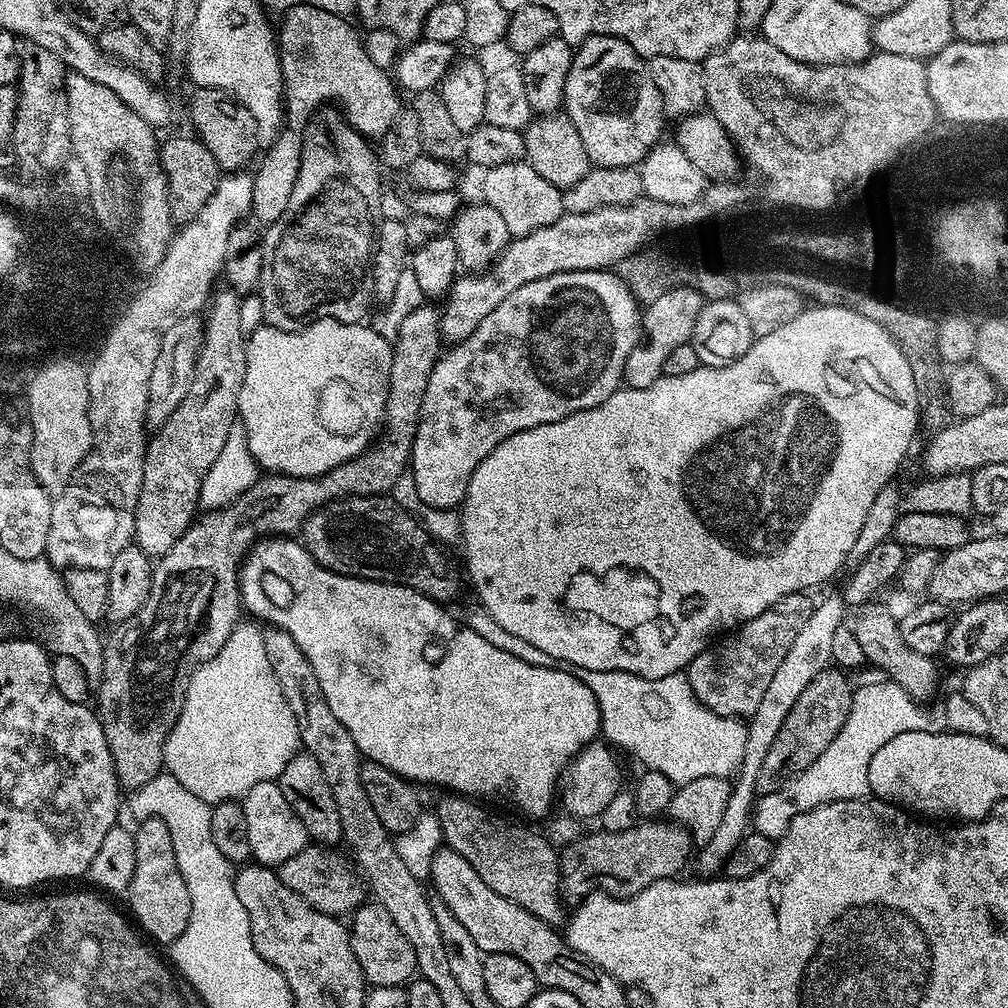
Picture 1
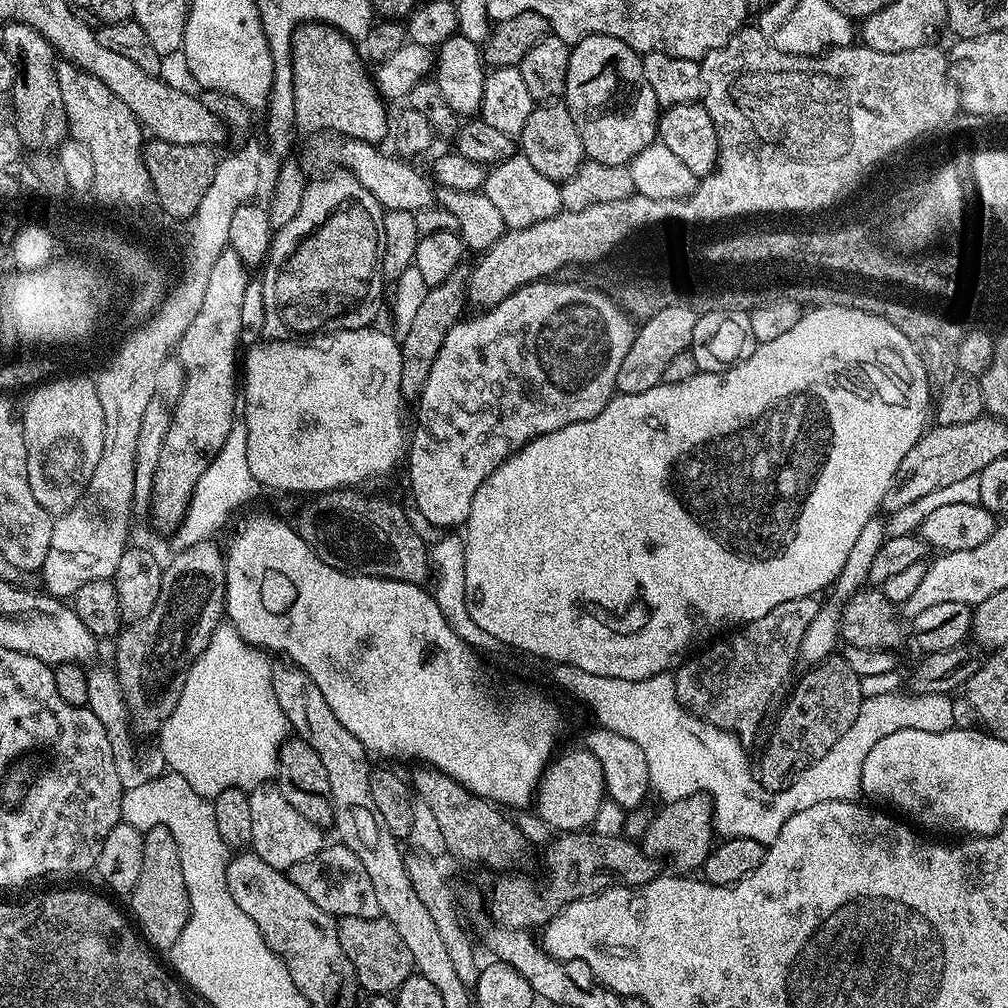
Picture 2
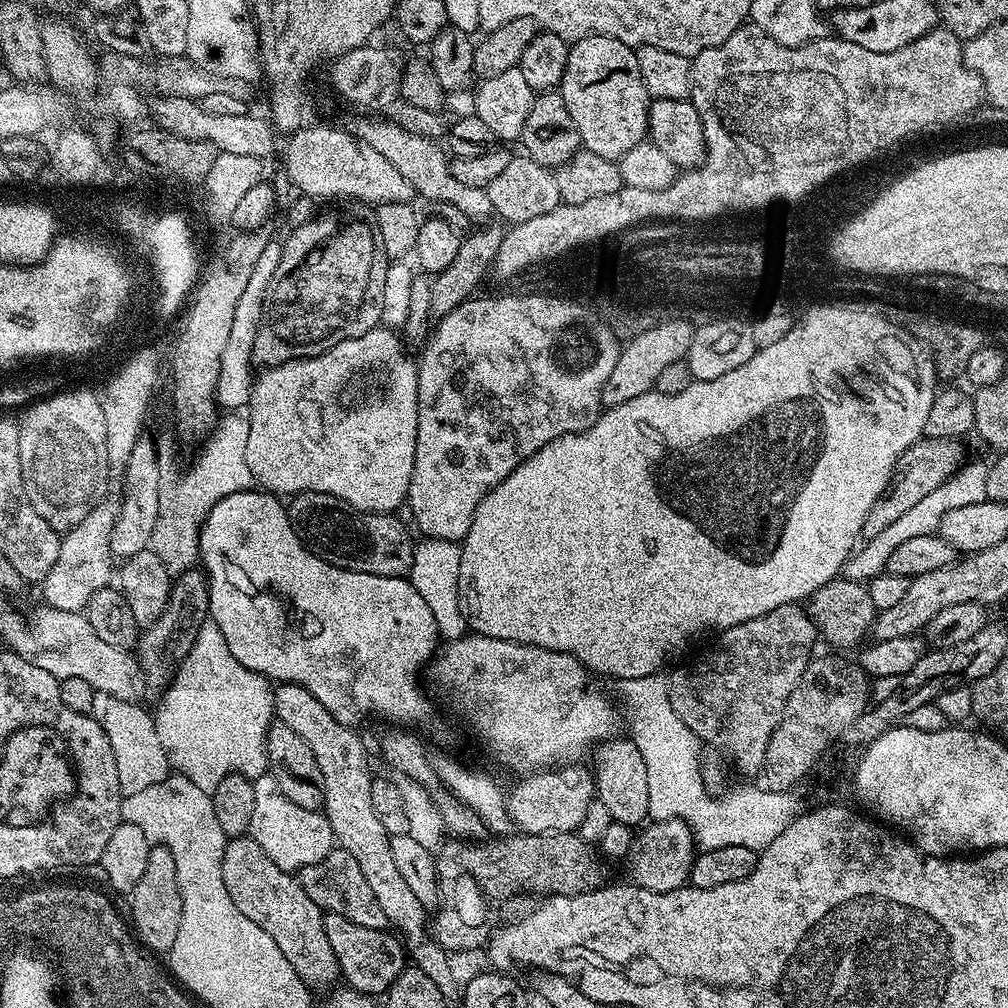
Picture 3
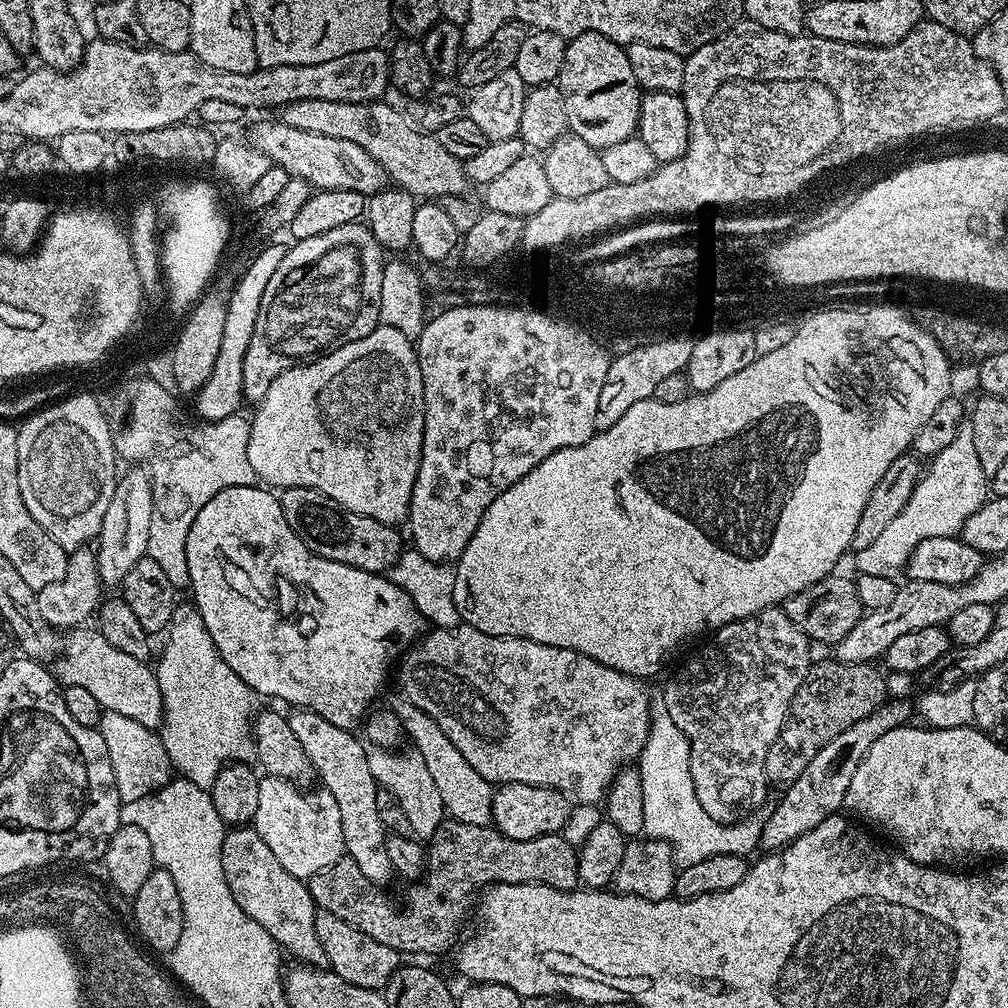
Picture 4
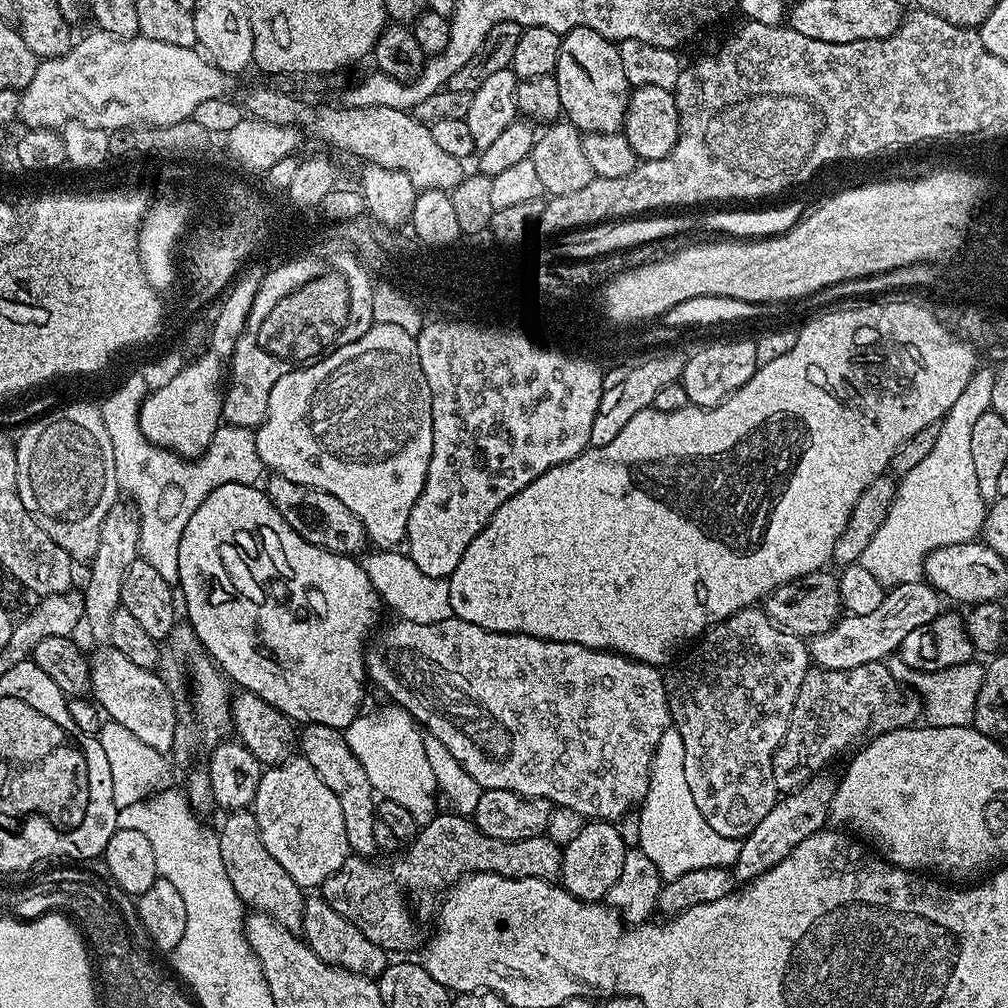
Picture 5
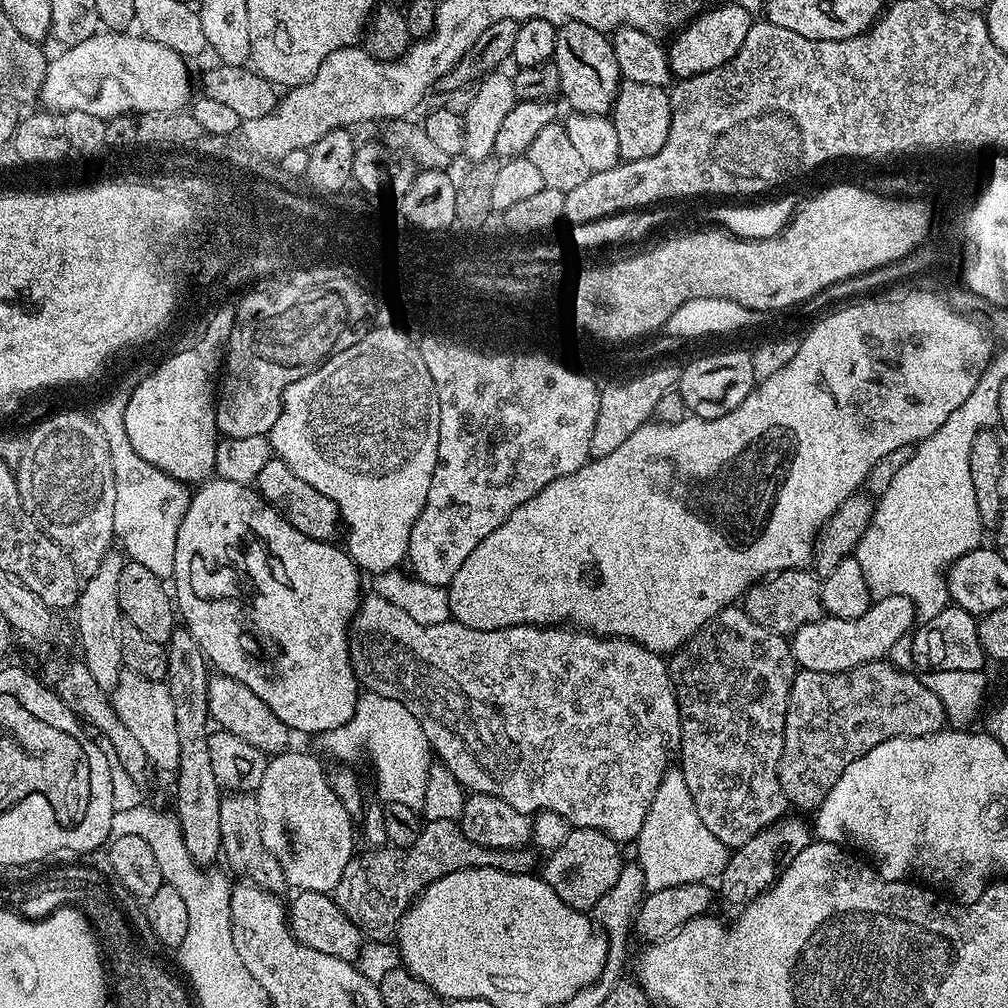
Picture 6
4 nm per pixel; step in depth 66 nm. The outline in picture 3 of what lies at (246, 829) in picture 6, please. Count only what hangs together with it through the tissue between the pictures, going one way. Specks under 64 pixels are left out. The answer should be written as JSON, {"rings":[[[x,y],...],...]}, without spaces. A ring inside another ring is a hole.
{"rings":[[[248,834],[233,836],[227,841],[221,862],[222,882],[226,882],[226,894],[230,894],[230,902],[234,902],[234,906],[238,906],[238,910],[242,910],[242,914],[246,914],[250,922],[254,922],[254,926],[262,926],[262,930],[266,930],[266,934],[274,938],[278,950],[282,950],[290,966],[294,966],[298,978],[304,981],[309,989],[331,989],[341,979],[338,958],[334,958],[334,950],[330,946],[329,939],[326,938],[324,913],[317,904],[310,902],[310,894],[302,890],[299,879],[293,873],[274,866],[266,850],[262,850],[262,846],[258,846],[258,842],[254,842]]]}

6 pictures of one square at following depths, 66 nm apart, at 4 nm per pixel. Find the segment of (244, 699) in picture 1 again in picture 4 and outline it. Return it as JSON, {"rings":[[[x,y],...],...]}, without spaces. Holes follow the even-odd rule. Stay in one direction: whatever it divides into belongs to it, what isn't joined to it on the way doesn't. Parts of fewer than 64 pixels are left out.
{"rings":[[[177,603],[172,611],[172,623],[166,629],[167,636],[164,653],[154,664],[164,707],[164,723],[158,733],[173,769],[183,779],[208,790],[225,764],[248,762],[255,757],[252,721],[258,697],[226,666],[191,603]]]}

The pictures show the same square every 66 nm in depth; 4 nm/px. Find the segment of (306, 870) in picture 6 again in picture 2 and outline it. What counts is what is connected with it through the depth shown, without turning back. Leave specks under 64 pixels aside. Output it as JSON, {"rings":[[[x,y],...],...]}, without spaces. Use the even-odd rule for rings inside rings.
{"rings":[[[275,783],[259,784],[248,792],[250,802],[250,834],[252,835],[251,851],[262,858],[262,862],[270,862],[270,866],[287,870],[294,862],[302,862],[302,858],[310,858],[325,847],[325,833],[312,824],[281,794]]]}

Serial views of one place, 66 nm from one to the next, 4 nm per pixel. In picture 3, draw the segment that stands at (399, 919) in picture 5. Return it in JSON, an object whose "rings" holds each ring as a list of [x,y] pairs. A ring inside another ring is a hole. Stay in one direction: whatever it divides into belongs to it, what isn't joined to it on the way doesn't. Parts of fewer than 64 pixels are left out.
{"rings":[[[545,832],[542,836],[508,834],[503,838],[485,838],[481,839],[479,842],[448,838],[445,839],[444,843],[440,845],[438,851],[435,853],[435,859],[437,882],[440,884],[440,901],[436,913],[440,913],[438,913],[437,916],[435,913],[434,927],[431,929],[430,936],[437,944],[441,944],[445,952],[449,954],[472,954],[475,953],[475,948],[483,949],[488,941],[491,940],[493,931],[497,927],[498,921],[496,921],[496,911],[498,911],[503,904],[510,903],[515,896],[536,896],[532,898],[543,898],[545,896],[573,896],[574,894],[582,894],[583,892],[593,892],[596,888],[603,888],[606,883],[606,877],[604,877],[605,861],[598,855],[597,849],[593,847],[589,841],[581,838],[576,832]],[[333,850],[330,854],[326,854],[326,858],[322,858],[322,862],[314,862],[314,866],[301,868],[298,879],[302,890],[310,894],[310,902],[317,904],[321,912],[342,914],[342,918],[367,928],[389,927],[386,914],[382,914],[382,906],[378,906],[358,862],[354,862],[354,858],[350,858],[350,854],[346,854],[343,850]]]}

